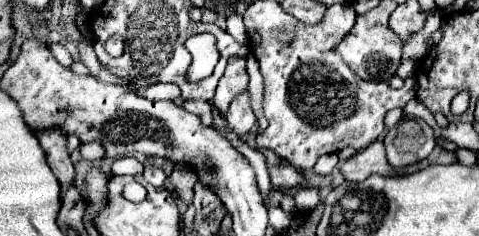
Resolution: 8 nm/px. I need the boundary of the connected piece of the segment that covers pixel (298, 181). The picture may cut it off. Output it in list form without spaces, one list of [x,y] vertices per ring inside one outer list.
[[[266,149],[266,151],[262,151],[262,153],[264,153],[266,159],[268,159],[268,171],[270,171],[274,189],[284,191],[284,189],[290,189],[290,187],[296,187],[296,185],[304,185],[306,177],[304,177],[302,171],[296,171],[286,159],[280,159],[280,157],[278,157],[274,151],[270,151],[270,149]]]

